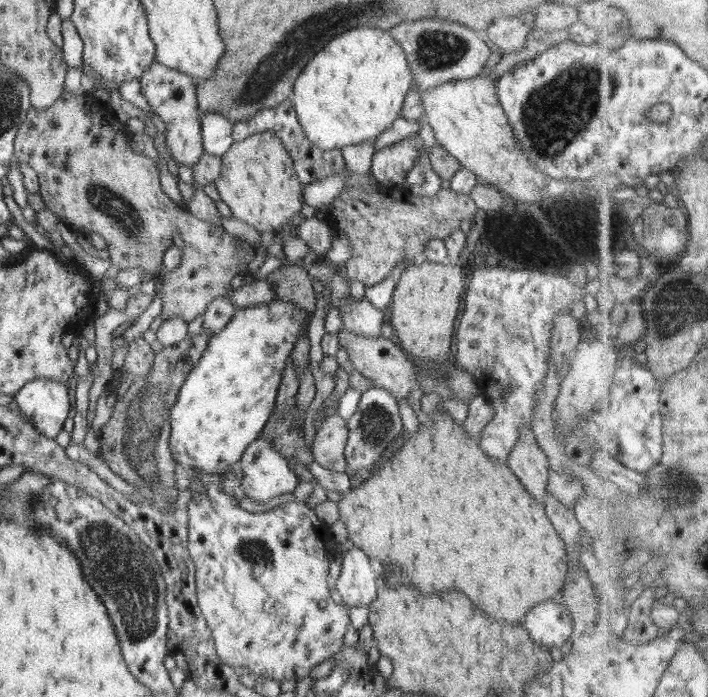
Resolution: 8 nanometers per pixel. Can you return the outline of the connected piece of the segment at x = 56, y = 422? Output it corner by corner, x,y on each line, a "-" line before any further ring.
36,378
15,396
19,412
46,438
56,439
72,408
73,385
59,380

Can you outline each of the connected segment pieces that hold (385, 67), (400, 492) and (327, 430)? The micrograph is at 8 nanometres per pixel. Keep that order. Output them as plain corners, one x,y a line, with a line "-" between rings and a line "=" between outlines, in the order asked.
358,26
332,38
322,52
316,52
310,57
294,81
290,99
306,138
314,146
329,151
373,140
388,130
394,120
401,116
409,88
414,88
412,70
402,46
386,30
=
438,408
431,416
431,420
433,421
431,428
420,424
418,431
413,436
406,438
394,456
386,460
377,470
366,475
363,481
358,482
356,487
352,487
350,492
342,496
337,504
340,520
347,526
349,539
356,547
363,550
369,557
378,558
384,568
388,567
392,575
386,576
386,581
390,587
396,587
398,583
410,583
422,592
462,590
478,608
482,608
490,616
502,618
503,621
508,620
514,625
524,624
524,615
532,607
538,606
542,601
553,600
554,595
561,592
563,588
569,568
569,558
564,541
558,536
558,532
546,516
545,506
539,504
539,501
526,491
520,479
510,470
507,463
490,460
480,447
479,440
470,438
463,426
456,424
446,410
=
341,413
332,414
316,431
316,438
312,444
314,460
328,470
350,472
344,454
349,431

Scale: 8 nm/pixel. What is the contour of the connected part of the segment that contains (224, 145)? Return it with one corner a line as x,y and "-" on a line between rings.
202,112
199,120
202,125
203,149
207,154
222,158
235,141
232,138
233,123
216,112

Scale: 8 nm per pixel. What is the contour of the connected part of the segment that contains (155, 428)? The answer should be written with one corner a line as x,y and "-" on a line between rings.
200,331
196,336
186,335
184,340
178,341
171,350
164,347
162,351
155,354
153,367
146,378
136,378
129,386
122,388
117,396
109,422
102,426
100,441
100,454
106,459
106,464
115,473
120,475
128,484
135,486
142,495
143,503
162,511
173,513
176,508
178,496
178,480
176,479
176,462
170,452
169,439
171,436
171,423
169,420
172,402
176,401
181,387
184,385
188,374
203,356
203,350
210,342
210,331

